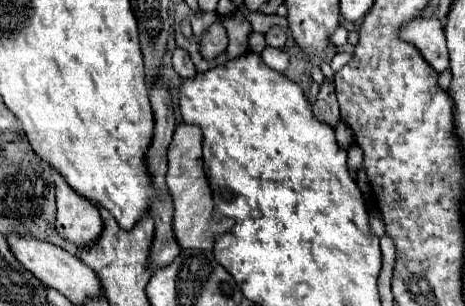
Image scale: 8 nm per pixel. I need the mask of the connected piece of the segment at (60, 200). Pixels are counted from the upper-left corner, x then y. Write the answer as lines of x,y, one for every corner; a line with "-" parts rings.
53,169
53,183
57,191
57,231
61,237
73,241
77,247
91,243
101,233
101,215
97,207
79,195
69,183

